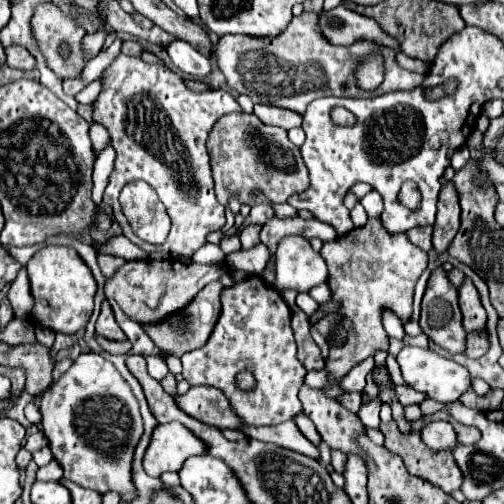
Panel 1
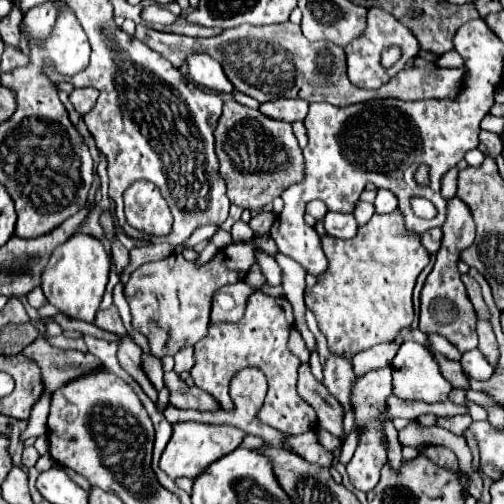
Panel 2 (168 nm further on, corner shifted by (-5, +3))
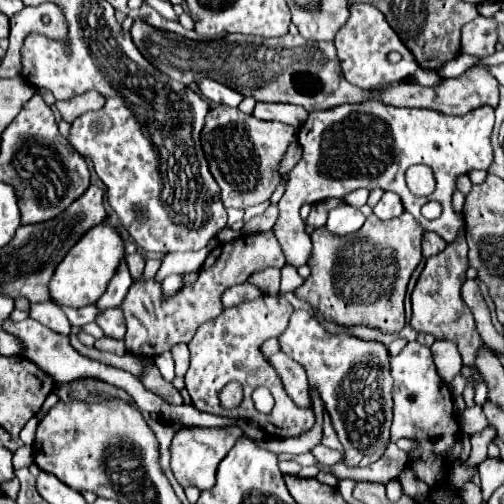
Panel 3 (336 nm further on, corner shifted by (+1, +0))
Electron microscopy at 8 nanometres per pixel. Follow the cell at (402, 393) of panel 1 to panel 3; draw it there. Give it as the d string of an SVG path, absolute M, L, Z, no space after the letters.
M295 310L287 330L279 336L279 346L281 352L291 356L295 362L299 362L309 378L309 388L317 390L319 398L323 400L325 412L331 416L331 424L345 448L345 458L343 462L347 466L369 466L377 462L387 444L389 444L389 428L391 428L391 416L393 416L393 378L389 372L389 352L387 346L381 342L371 342L371 340L361 340L355 338L347 332L343 334L329 334L325 326L311 316L305 310Z

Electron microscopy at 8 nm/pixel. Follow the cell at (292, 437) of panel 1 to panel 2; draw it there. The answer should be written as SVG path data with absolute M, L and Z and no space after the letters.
M247 367L247 369L241 369L241 373L237 373L235 379L231 381L231 397L233 397L233 403L235 403L235 411L203 413L203 411L183 411L183 409L177 409L173 405L167 405L165 417L167 417L169 423L177 423L177 421L197 421L197 423L207 423L207 425L235 425L237 429L243 429L249 435L261 437L267 447L285 447L285 443L289 439L287 433L279 433L277 429L271 429L269 425L263 425L263 423L257 421L257 412L263 405L267 389L267 379L263 377L261 369Z

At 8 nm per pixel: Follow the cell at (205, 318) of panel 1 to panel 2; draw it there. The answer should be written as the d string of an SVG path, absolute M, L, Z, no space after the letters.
M245 281L217 289L211 301L211 323L239 321L245 311L245 301L251 293L253 289Z

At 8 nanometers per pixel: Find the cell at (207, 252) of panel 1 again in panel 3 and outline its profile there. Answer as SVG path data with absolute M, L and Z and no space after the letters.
M207 248L199 250L199 252L173 252L173 254L167 254L155 274L155 280L157 282L163 282L163 278L167 278L169 274L175 274L175 272L199 272L201 264L205 262L207 258Z

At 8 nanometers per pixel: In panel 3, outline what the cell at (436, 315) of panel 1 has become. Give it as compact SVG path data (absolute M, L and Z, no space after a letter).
M463 234L453 244L449 244L441 254L427 258L427 264L411 294L411 302L413 302L411 326L417 332L427 332L439 340L455 342L459 348L459 354L463 358L463 364L475 366L475 358L477 358L479 348L483 346L483 340L475 328L475 320L473 320L469 306L461 298L461 286L467 280L467 276L465 276L467 268L469 268L467 242L465 242Z

